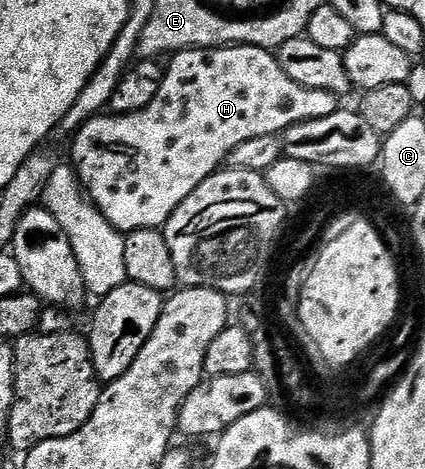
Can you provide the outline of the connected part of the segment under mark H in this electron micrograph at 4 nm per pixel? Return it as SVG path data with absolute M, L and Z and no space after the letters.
M236 44L225 48L190 48L184 52L174 53L170 57L171 65L168 63L165 68L165 75L161 82L161 90L157 92L157 98L145 106L145 110L137 110L128 116L116 116L114 114L100 114L94 116L92 120L87 120L79 127L75 133L71 144L70 163L75 172L79 175L79 183L83 185L84 192L87 193L92 204L99 209L99 212L115 227L116 230L124 234L145 230L146 228L162 229L166 225L167 219L175 213L177 206L201 186L214 172L220 171L230 161L233 150L241 146L241 142L249 142L252 138L261 138L261 134L282 134L289 126L309 122L317 118L329 118L329 114L340 111L340 97L329 94L325 90L309 90L305 86L297 86L285 70L281 70L275 52L266 52L264 48L254 48L248 44Z

